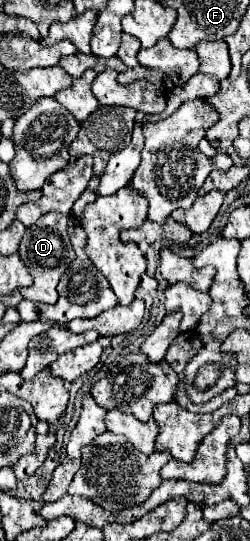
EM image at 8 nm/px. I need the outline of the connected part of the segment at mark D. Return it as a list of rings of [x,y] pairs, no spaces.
[[[56,212],[44,214],[34,226],[26,228],[18,254],[34,278],[34,284],[30,288],[20,288],[20,294],[26,300],[54,304],[58,300],[58,292],[56,292],[58,280],[64,274],[64,270],[70,266],[70,262],[74,260],[74,250],[68,238],[68,216],[56,214]]]

